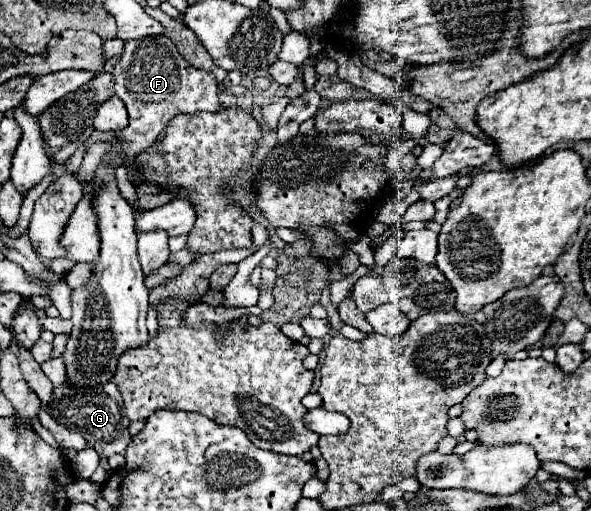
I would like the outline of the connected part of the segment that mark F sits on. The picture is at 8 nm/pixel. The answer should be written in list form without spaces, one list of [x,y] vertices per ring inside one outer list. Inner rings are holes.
[[[153,36],[143,40],[129,40],[125,44],[123,56],[117,60],[113,68],[115,76],[115,94],[123,100],[129,112],[129,126],[117,132],[117,138],[123,142],[125,164],[131,170],[133,158],[143,152],[149,144],[157,140],[167,122],[183,112],[219,112],[223,104],[219,104],[219,84],[209,72],[195,70],[177,50],[175,44],[167,36]]]

